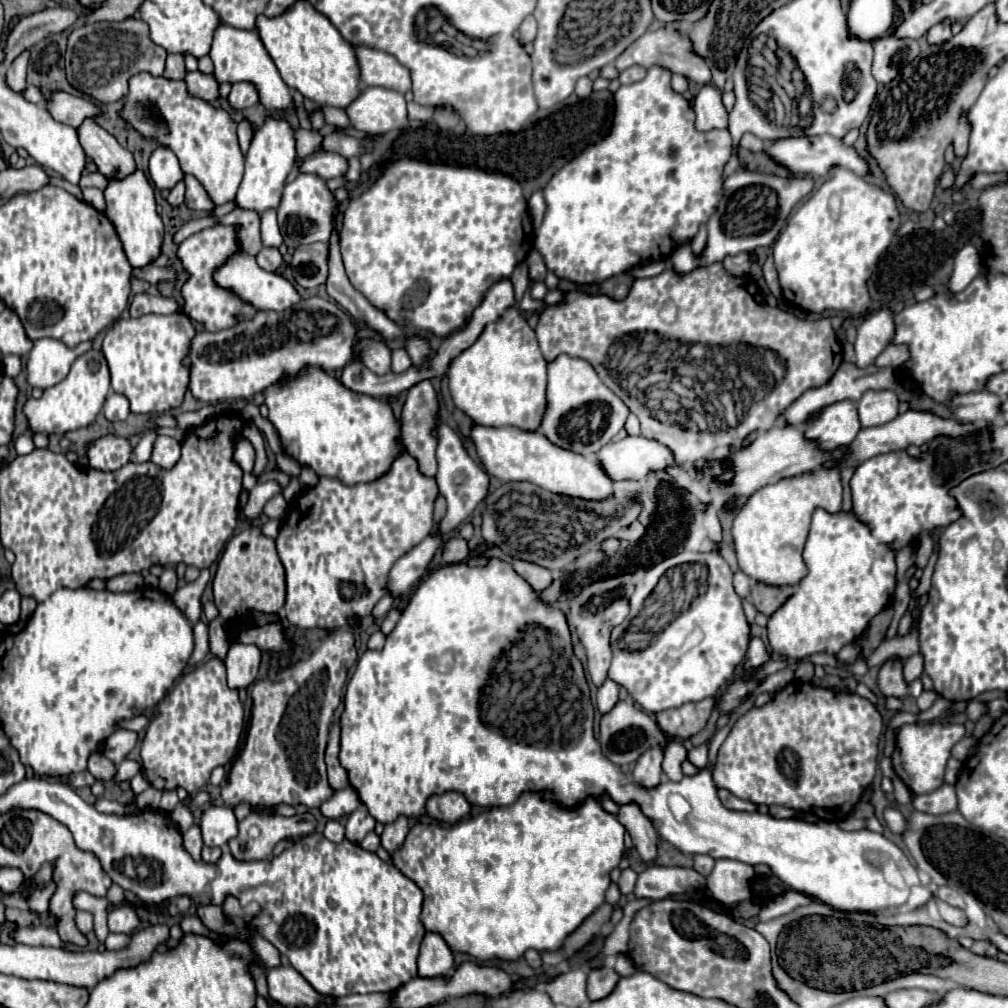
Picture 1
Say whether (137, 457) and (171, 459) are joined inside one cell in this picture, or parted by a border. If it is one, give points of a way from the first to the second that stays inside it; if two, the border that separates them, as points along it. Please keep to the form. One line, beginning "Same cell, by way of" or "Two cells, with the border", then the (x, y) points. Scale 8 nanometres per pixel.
Two cells, with the border (151, 460), (151, 454), (154, 450), (155, 438), (158, 438), (159, 434)

